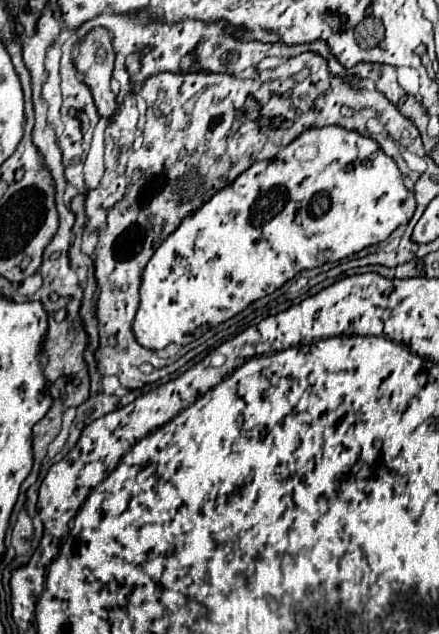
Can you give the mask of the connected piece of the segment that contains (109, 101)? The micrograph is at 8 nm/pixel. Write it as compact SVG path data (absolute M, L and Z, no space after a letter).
M94 28L80 42L80 54L74 64L78 72L84 72L84 82L94 94L100 116L104 120L110 120L118 108L116 96L110 90L110 78L114 68L114 48L110 34L104 28Z

